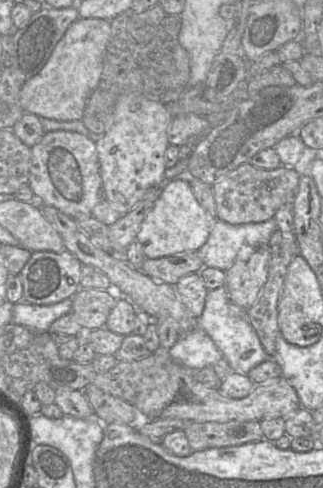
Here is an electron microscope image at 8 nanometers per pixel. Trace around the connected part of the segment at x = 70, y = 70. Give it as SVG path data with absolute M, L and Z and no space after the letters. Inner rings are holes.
M79 18L72 23L43 68L22 87L20 105L23 111L39 118L81 120L87 100L99 83L110 35L109 20Z

